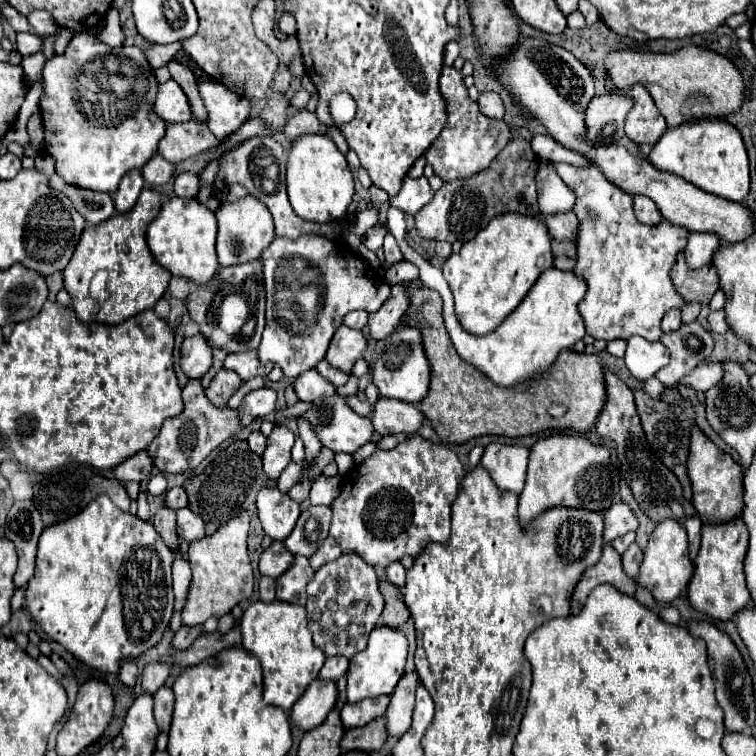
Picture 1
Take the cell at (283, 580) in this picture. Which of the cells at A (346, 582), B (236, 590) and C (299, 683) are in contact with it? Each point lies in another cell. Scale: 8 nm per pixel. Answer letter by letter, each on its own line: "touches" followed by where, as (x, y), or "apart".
A: touches (305, 588)
B: apart
C: touches (290, 602)

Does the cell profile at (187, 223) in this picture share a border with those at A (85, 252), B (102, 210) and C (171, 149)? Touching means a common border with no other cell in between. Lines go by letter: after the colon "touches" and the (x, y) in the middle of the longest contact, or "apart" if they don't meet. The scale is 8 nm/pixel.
A: touches (148, 245)
B: apart
C: apart

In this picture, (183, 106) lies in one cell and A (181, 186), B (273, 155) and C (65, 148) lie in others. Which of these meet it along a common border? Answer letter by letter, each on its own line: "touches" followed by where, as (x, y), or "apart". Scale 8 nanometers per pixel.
A: apart
B: apart
C: touches (154, 107)

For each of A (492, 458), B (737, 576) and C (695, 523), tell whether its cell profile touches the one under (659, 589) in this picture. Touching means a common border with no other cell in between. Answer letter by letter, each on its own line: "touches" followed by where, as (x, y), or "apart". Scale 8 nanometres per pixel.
A: apart
B: touches (692, 575)
C: touches (687, 541)

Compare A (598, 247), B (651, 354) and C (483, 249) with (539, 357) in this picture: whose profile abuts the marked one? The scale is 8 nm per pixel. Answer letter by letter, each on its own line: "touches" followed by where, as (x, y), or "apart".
A: touches (582, 299)
B: apart
C: touches (502, 321)

